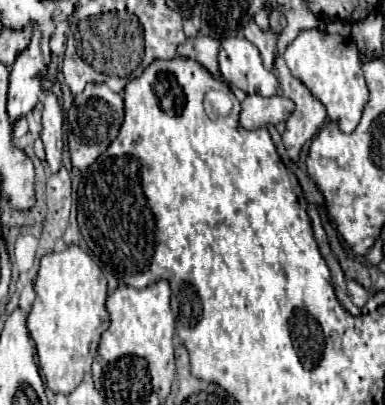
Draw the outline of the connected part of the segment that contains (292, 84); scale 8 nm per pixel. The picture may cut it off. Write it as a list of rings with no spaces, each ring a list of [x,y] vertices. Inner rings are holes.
[[[289,24],[289,26],[279,34],[279,50],[277,50],[277,60],[275,60],[275,72],[277,72],[279,80],[281,80],[283,94],[289,96],[289,98],[295,102],[295,112],[293,112],[291,118],[285,122],[287,130],[285,130],[285,134],[283,134],[283,142],[285,142],[285,148],[287,148],[287,152],[289,152],[289,158],[291,158],[293,154],[299,156],[303,144],[305,144],[307,140],[311,140],[311,138],[317,134],[317,130],[327,122],[327,110],[325,110],[325,106],[303,86],[303,82],[299,82],[295,76],[291,76],[291,72],[289,72],[289,68],[285,68],[285,60],[283,60],[283,56],[281,56],[283,50],[287,48],[287,44],[291,44],[291,42],[295,40],[295,36],[297,36],[301,30],[303,30],[303,28],[297,26],[297,24]]]

